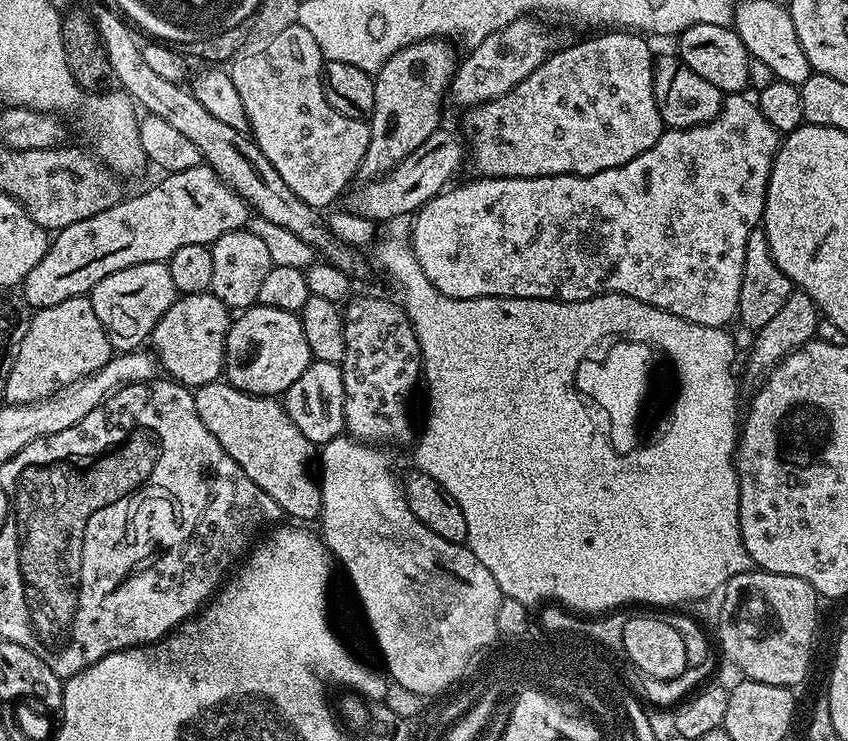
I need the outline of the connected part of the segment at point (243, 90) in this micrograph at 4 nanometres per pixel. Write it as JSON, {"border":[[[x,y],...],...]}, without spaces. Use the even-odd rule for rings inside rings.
{"border":[[[297,22],[286,26],[286,30],[273,32],[270,42],[257,47],[257,49],[257,52],[249,51],[247,54],[233,59],[230,64],[234,87],[237,88],[238,94],[242,98],[242,106],[246,106],[251,139],[260,147],[262,154],[270,160],[270,166],[274,166],[274,170],[278,170],[278,174],[282,174],[282,182],[286,182],[286,186],[290,186],[290,190],[294,190],[294,194],[298,194],[298,198],[302,198],[302,202],[306,202],[310,207],[317,210],[327,209],[332,206],[327,206],[327,204],[334,203],[343,194],[344,187],[352,179],[357,179],[362,158],[366,158],[366,146],[370,146],[369,121],[367,119],[346,118],[346,114],[338,114],[338,110],[334,110],[334,106],[330,106],[330,102],[326,102],[326,94],[324,93],[324,66],[326,61],[318,42],[314,42],[314,34],[310,34],[310,30],[306,30],[306,26]]]}

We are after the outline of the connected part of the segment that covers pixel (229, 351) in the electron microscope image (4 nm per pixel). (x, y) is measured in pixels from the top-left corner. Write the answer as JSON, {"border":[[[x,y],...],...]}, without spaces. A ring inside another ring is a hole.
{"border":[[[255,303],[251,308],[245,308],[233,319],[228,329],[226,346],[224,347],[224,371],[227,383],[238,390],[249,392],[255,396],[279,397],[287,388],[298,382],[302,372],[312,364],[312,351],[306,334],[302,332],[302,322],[295,312],[275,309],[274,306],[264,306]]]}

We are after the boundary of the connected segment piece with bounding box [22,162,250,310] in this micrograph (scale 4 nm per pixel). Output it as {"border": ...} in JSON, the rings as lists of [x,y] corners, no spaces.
{"border":[[[201,162],[190,170],[169,172],[157,182],[153,188],[145,190],[141,196],[121,198],[112,208],[102,210],[102,214],[94,214],[94,218],[86,218],[82,222],[74,222],[74,226],[59,229],[51,237],[48,253],[26,274],[22,285],[22,295],[28,307],[35,310],[58,306],[58,302],[66,302],[66,298],[88,296],[106,274],[114,274],[118,270],[126,270],[126,266],[138,266],[142,262],[167,262],[174,250],[182,250],[182,246],[211,245],[222,234],[230,234],[234,230],[244,228],[250,219],[250,207],[247,200],[232,187],[221,180],[211,165]]]}

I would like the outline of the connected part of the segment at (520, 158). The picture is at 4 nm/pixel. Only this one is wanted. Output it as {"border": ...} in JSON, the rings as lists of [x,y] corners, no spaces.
{"border":[[[604,30],[599,34],[592,34],[589,40],[581,44],[572,44],[569,48],[561,47],[553,51],[552,55],[534,70],[514,90],[510,90],[502,98],[487,100],[479,104],[477,108],[469,108],[463,113],[464,132],[462,136],[470,145],[470,152],[476,155],[476,168],[481,177],[485,176],[509,176],[510,178],[538,178],[539,176],[589,176],[598,174],[602,170],[621,168],[626,162],[638,158],[650,146],[658,142],[658,138],[666,131],[662,118],[658,114],[658,106],[654,98],[654,86],[652,85],[652,65],[654,63],[654,52],[648,49],[648,44],[643,35],[632,30]]]}

